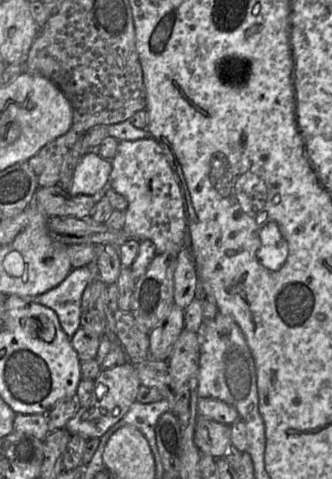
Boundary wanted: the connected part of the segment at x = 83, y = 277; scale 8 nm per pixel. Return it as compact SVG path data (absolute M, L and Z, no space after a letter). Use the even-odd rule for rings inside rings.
M92 266L73 268L62 283L33 299L54 310L61 327L72 338L80 328L82 295L93 280Z

